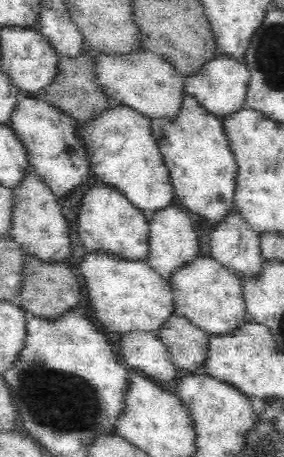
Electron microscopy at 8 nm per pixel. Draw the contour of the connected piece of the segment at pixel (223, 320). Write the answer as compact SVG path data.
M205 249L194 260L180 265L169 276L168 282L174 298L173 308L178 315L188 317L206 333L230 332L247 318L241 278L212 258Z

